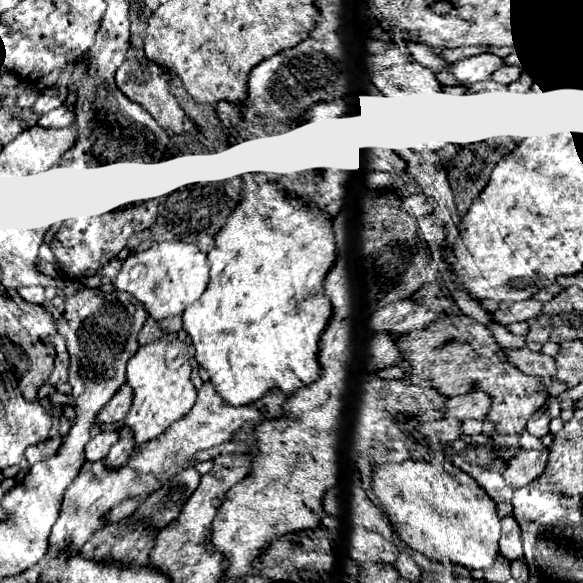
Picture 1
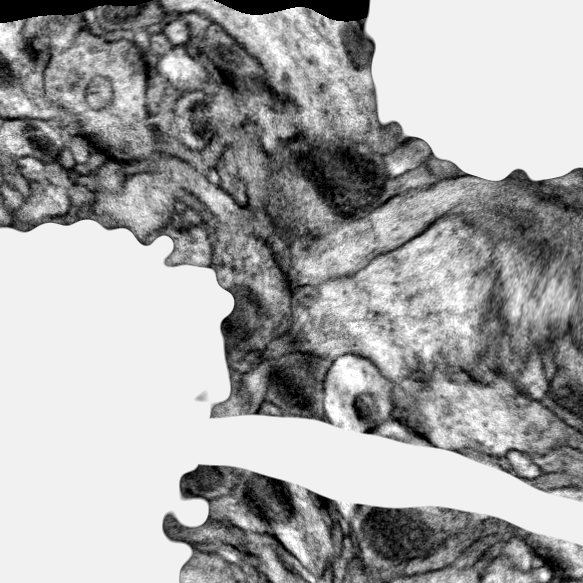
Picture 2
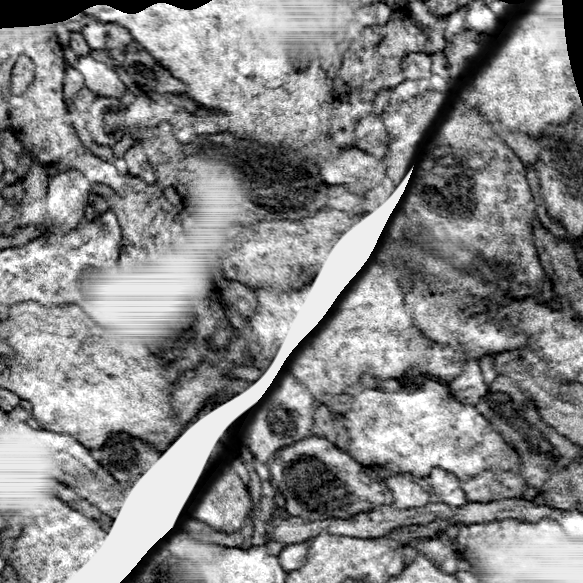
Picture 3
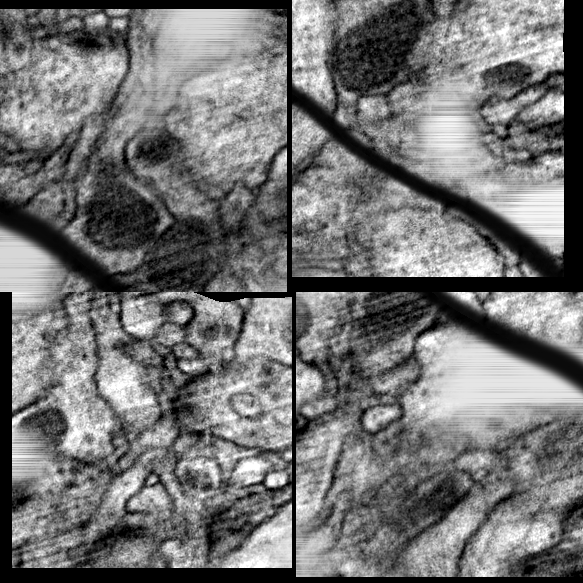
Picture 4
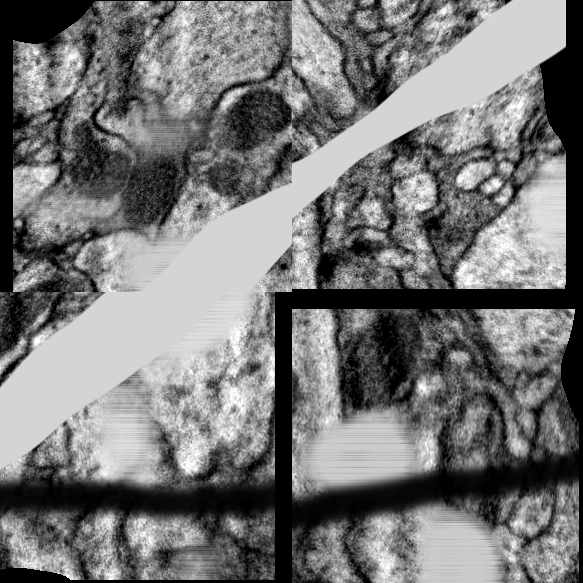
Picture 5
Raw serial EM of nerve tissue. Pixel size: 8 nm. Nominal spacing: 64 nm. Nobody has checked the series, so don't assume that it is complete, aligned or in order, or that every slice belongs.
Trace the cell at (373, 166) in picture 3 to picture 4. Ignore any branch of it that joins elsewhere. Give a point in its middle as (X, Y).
(373, 109)

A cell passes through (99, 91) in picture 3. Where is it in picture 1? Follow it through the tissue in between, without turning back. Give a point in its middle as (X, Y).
(474, 70)

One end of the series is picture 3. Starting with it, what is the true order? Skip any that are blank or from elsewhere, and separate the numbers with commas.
3, 2, 4, 1, 5

